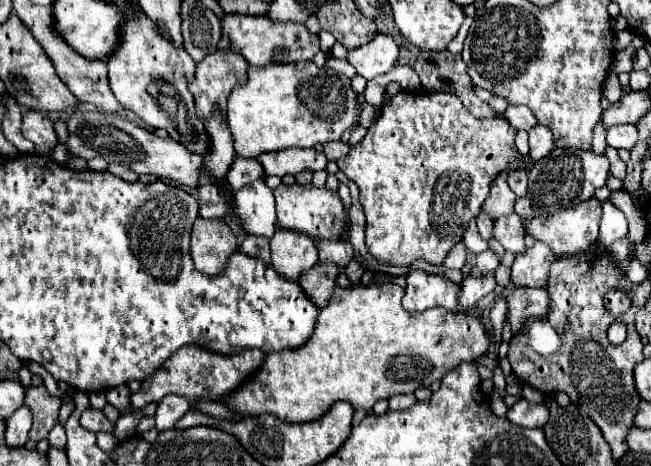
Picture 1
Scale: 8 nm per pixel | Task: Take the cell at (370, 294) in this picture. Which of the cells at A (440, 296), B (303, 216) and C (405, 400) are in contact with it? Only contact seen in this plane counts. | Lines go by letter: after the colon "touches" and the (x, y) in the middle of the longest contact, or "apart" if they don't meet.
A: touches (424, 309)
B: apart
C: touches (401, 393)

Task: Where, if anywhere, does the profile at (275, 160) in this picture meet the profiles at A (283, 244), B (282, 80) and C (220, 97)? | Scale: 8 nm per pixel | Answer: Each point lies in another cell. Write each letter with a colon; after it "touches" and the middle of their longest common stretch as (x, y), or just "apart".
A: apart
B: touches (283, 148)
C: apart

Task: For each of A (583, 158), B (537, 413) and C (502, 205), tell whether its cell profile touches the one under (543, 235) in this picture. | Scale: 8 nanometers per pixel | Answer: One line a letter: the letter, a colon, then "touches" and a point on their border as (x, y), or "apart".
A: touches (561, 210)
B: apart
C: apart

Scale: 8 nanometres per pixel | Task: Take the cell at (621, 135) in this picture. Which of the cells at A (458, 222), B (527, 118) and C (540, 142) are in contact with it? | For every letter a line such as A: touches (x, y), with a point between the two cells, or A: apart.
A: apart
B: apart
C: apart

